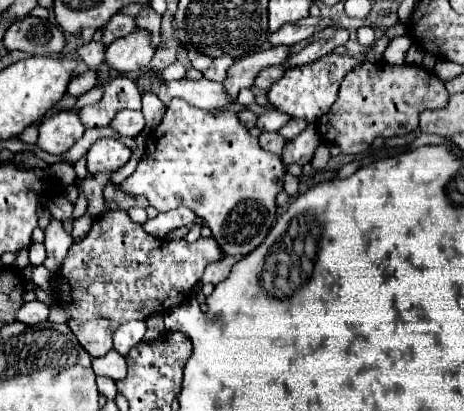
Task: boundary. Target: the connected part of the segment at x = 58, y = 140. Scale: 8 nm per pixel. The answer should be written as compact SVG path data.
M59 111L39 125L39 149L51 155L63 155L69 151L85 133L83 123L75 111Z

